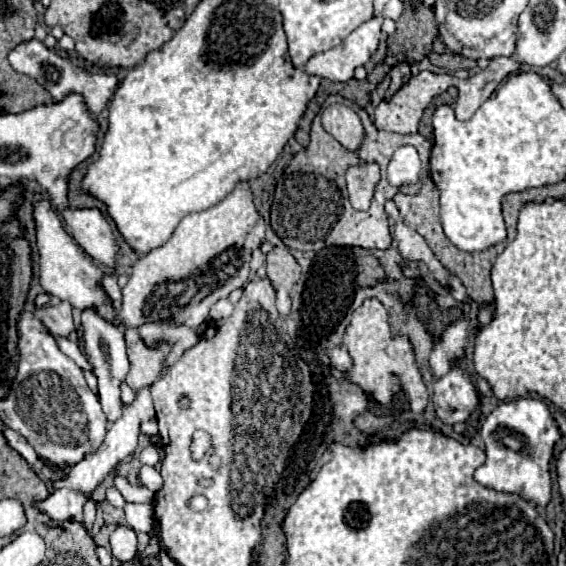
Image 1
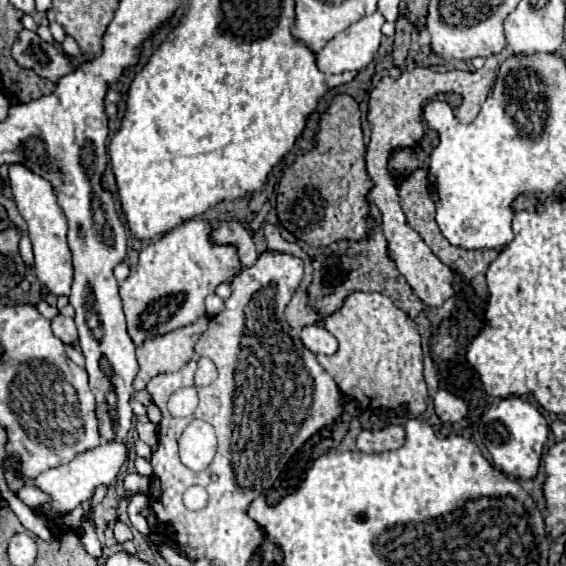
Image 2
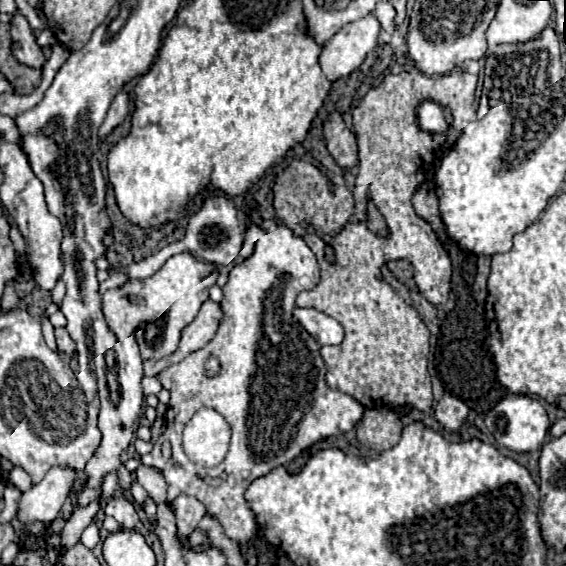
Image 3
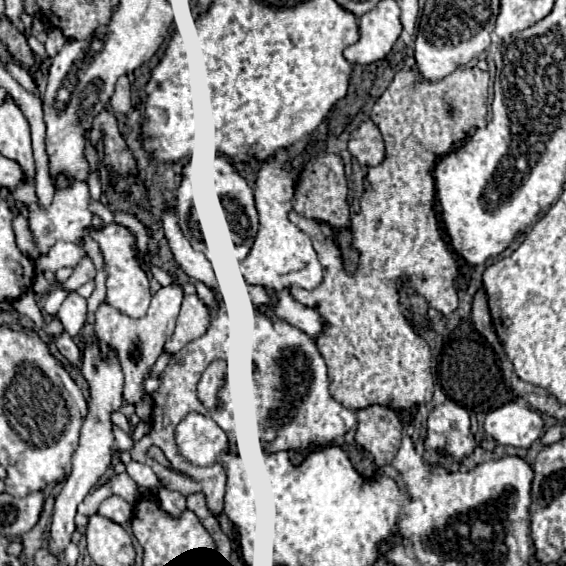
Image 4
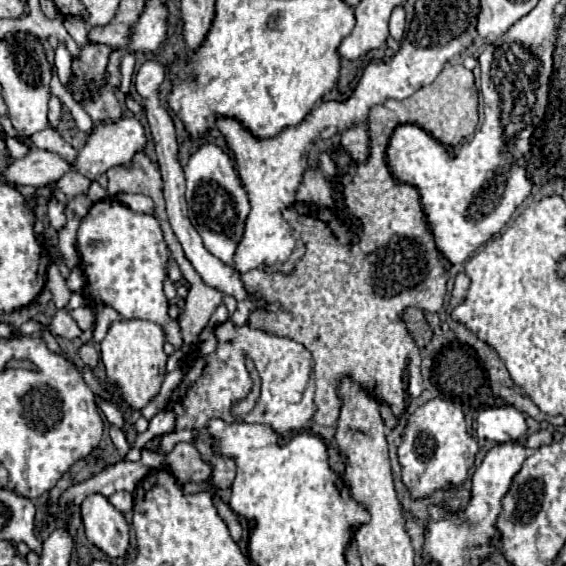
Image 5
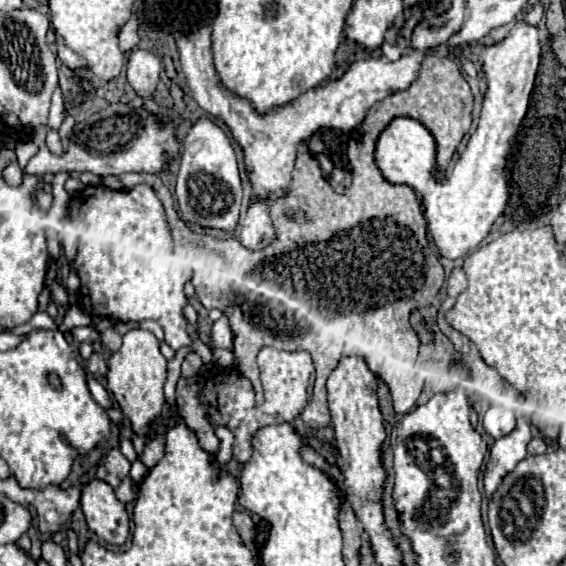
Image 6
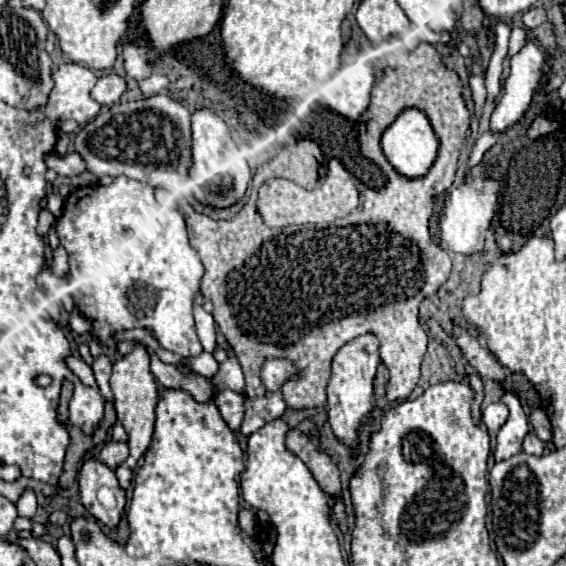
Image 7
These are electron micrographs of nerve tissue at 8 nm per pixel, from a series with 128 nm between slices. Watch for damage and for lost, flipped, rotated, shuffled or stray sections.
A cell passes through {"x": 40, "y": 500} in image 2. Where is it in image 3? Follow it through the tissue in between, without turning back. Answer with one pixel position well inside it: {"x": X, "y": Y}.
{"x": 19, "y": 477}

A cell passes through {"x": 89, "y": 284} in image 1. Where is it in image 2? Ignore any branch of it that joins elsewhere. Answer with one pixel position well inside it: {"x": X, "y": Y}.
{"x": 36, "y": 201}

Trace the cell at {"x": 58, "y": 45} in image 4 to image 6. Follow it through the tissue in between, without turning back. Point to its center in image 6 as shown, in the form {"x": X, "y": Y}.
{"x": 59, "y": 111}

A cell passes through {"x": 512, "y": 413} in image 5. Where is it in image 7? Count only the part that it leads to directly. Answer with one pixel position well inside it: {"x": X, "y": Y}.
{"x": 495, "y": 416}

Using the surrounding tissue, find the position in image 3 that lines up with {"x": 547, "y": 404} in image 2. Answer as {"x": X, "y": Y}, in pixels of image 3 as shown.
{"x": 555, "y": 399}

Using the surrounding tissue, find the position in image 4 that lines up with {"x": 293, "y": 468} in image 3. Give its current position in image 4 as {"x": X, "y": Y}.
{"x": 295, "y": 472}

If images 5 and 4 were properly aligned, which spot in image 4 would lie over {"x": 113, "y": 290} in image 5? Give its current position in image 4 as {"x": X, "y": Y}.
{"x": 103, "y": 291}

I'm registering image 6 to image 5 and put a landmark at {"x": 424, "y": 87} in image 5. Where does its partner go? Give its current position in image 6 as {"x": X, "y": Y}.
{"x": 420, "y": 86}

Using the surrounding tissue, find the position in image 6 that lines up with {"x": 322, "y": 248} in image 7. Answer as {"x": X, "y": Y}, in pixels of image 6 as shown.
{"x": 314, "y": 250}

